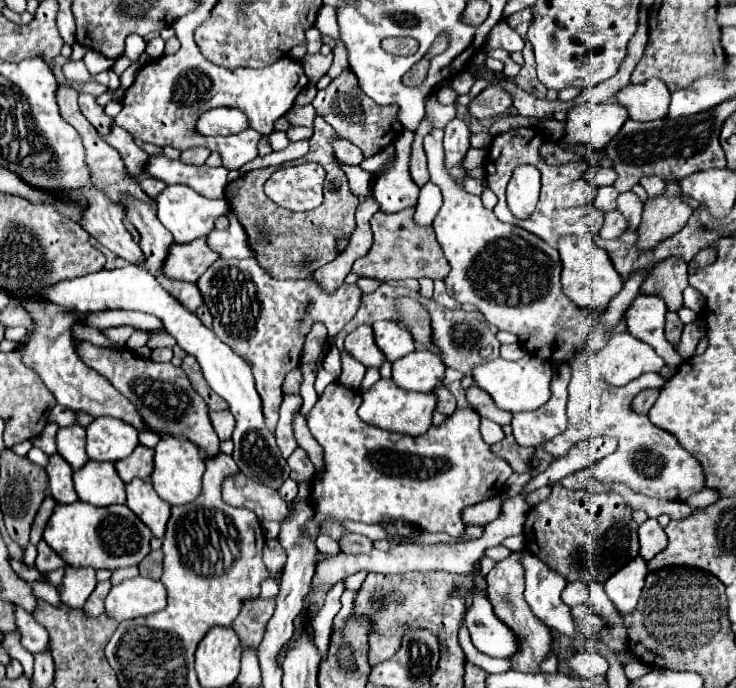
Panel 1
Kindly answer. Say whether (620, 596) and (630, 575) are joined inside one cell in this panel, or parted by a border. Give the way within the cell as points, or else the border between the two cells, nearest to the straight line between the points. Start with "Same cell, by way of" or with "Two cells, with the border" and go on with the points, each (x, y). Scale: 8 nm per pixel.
Same cell, by way of (621, 586)

